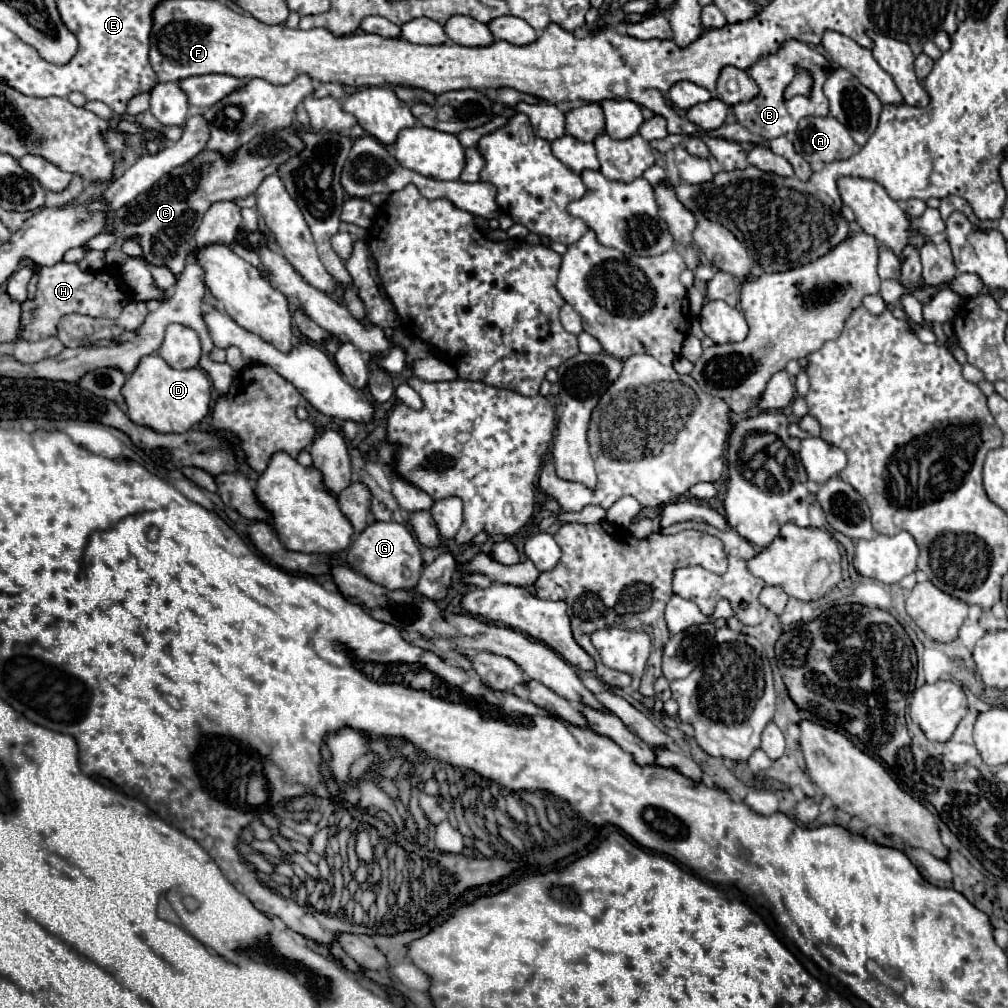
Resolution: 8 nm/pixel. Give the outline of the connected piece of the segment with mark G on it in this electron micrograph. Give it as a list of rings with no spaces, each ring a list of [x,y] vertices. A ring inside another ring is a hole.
[[[374,522],[370,524],[348,550],[348,566],[370,578],[378,586],[386,586],[388,590],[414,590],[418,578],[422,576],[422,556],[414,536],[408,532],[406,526],[394,522]]]

